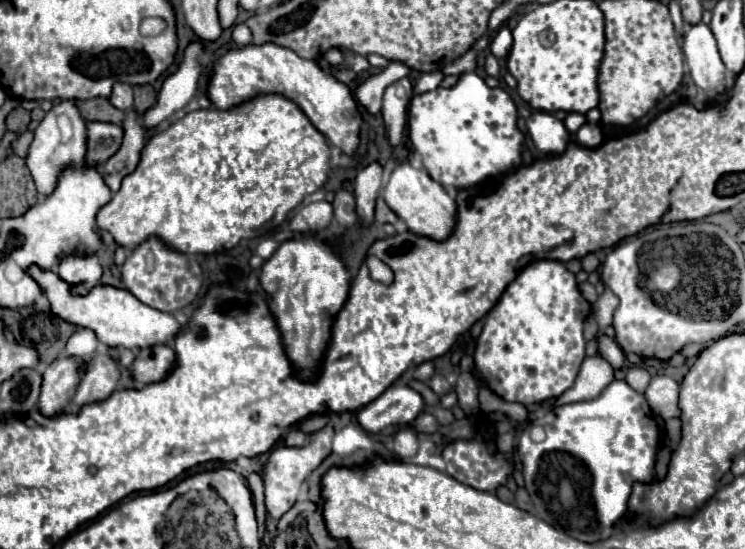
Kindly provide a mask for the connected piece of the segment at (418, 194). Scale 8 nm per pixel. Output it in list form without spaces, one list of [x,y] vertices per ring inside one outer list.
[[[399,163],[391,171],[389,183],[383,189],[383,199],[391,207],[391,211],[405,221],[411,233],[425,235],[429,239],[447,239],[457,223],[457,203],[455,199],[437,183],[433,181],[425,169],[415,169],[409,163]]]

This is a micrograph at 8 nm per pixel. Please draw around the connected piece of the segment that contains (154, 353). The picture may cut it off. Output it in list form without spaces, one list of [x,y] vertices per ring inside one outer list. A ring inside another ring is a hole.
[[[153,345],[149,349],[141,349],[137,359],[131,365],[133,377],[139,383],[157,383],[169,375],[169,367],[173,367],[175,351],[167,345]]]

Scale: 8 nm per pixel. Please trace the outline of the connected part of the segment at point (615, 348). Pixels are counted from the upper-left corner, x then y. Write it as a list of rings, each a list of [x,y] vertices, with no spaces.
[[[607,335],[597,337],[597,353],[599,353],[605,361],[609,361],[609,365],[611,365],[613,369],[621,369],[623,361],[625,361],[625,353],[623,353],[621,347],[617,345],[617,341],[611,339],[611,337],[607,337]]]

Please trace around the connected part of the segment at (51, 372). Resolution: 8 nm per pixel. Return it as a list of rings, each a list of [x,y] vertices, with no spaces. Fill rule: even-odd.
[[[59,357],[43,371],[37,409],[41,415],[59,415],[69,409],[75,387],[83,377],[83,361],[77,357]]]

